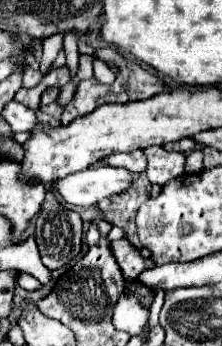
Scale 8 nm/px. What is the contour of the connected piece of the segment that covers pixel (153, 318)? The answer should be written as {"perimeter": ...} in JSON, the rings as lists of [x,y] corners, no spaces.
{"perimeter":[[[156,291],[156,297],[154,297],[152,307],[150,307],[150,323],[148,323],[150,327],[158,325],[158,313],[162,309],[162,303],[164,303],[164,293],[162,291]]]}

